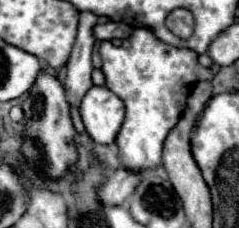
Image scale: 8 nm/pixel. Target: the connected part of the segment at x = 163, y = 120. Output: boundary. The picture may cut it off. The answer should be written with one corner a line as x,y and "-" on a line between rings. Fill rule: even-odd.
137,27
131,35
131,47
117,47
111,41
101,43
105,87
125,103
125,121
117,135
119,157
125,167
157,167
161,149
169,131
181,119
191,87
197,81
213,79
213,71
199,65
197,53
185,47
163,43
147,27

